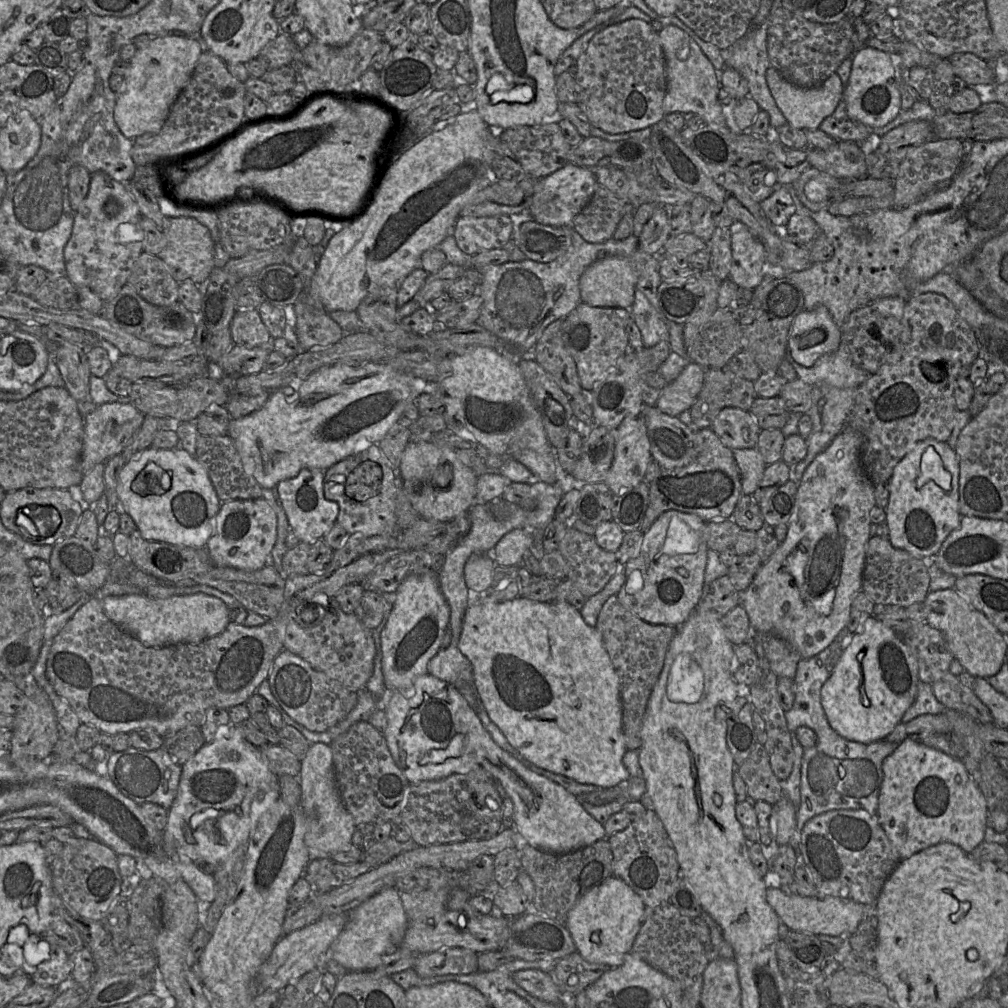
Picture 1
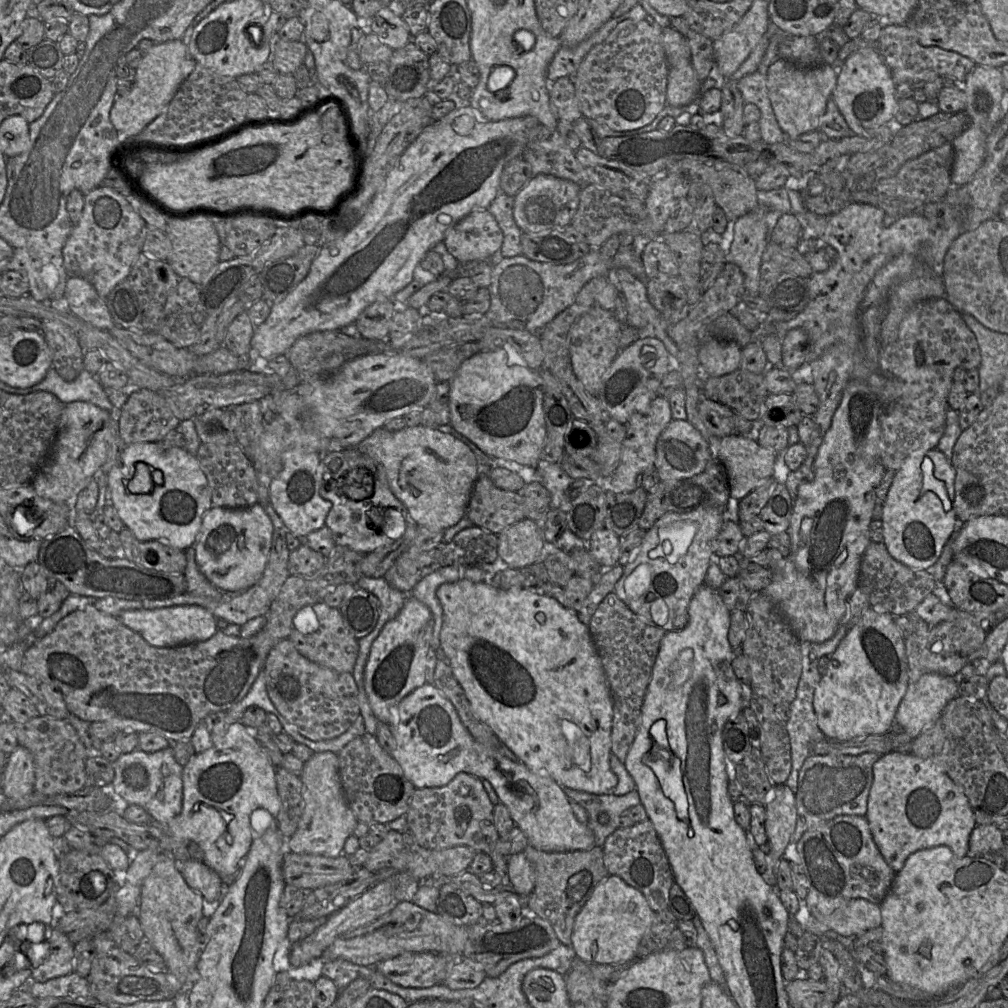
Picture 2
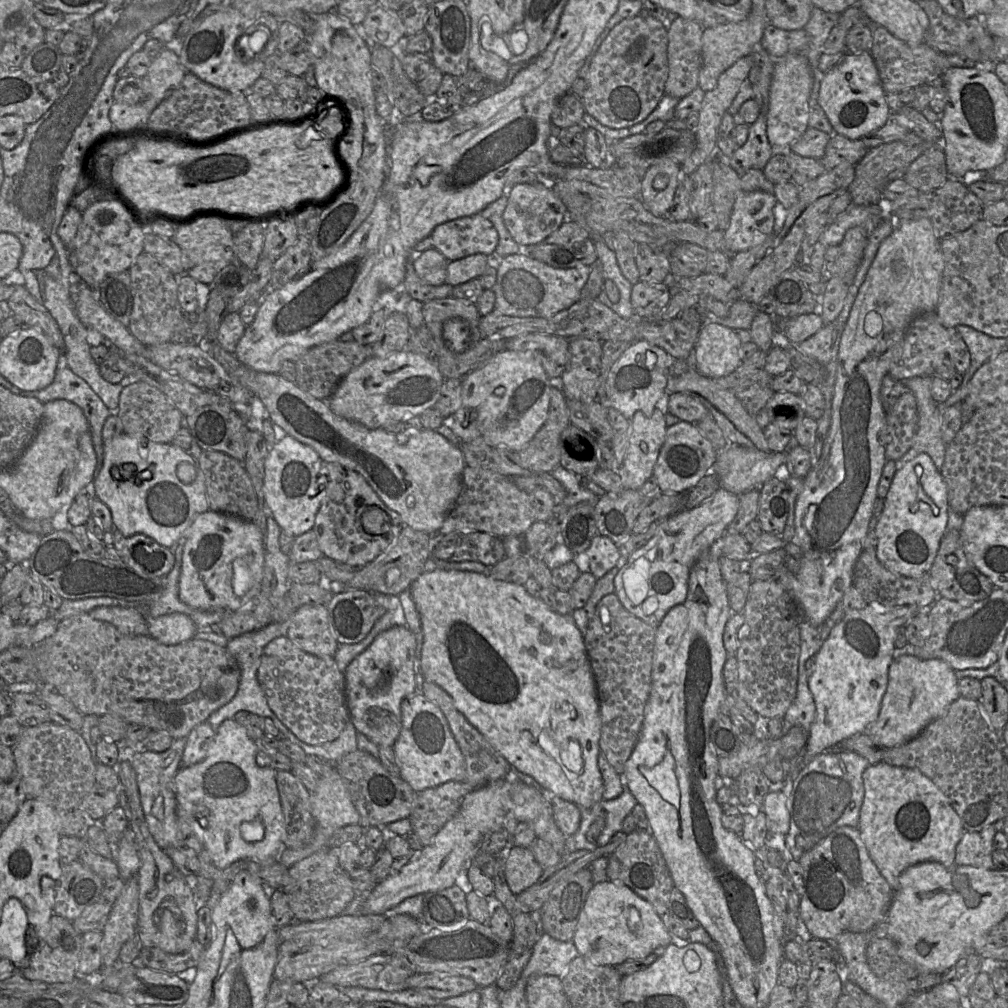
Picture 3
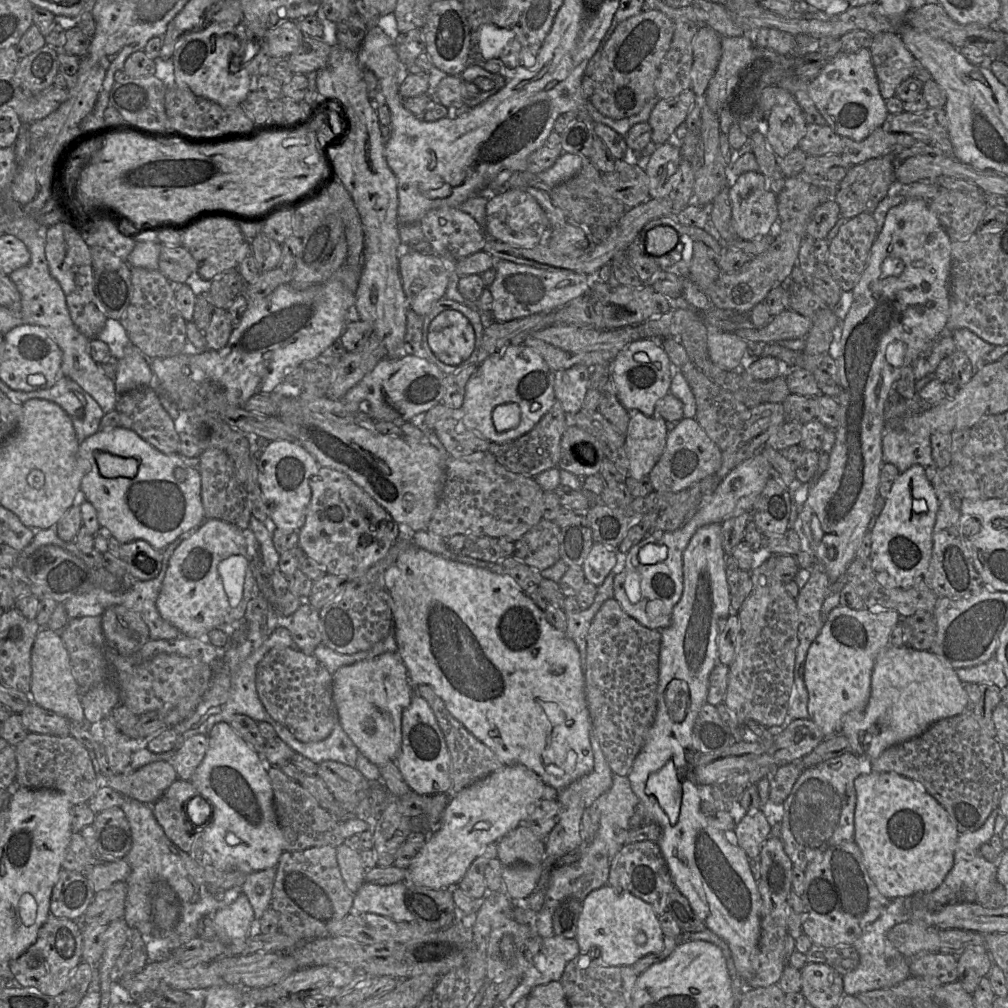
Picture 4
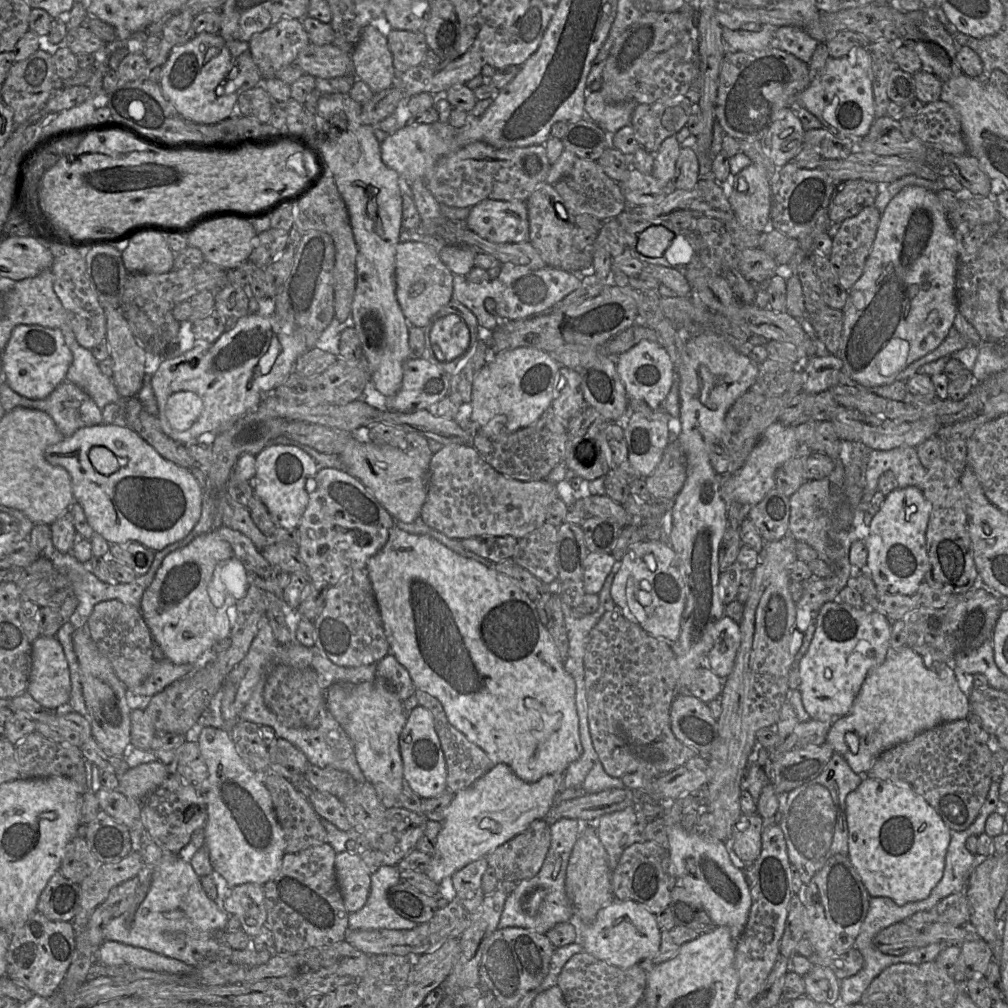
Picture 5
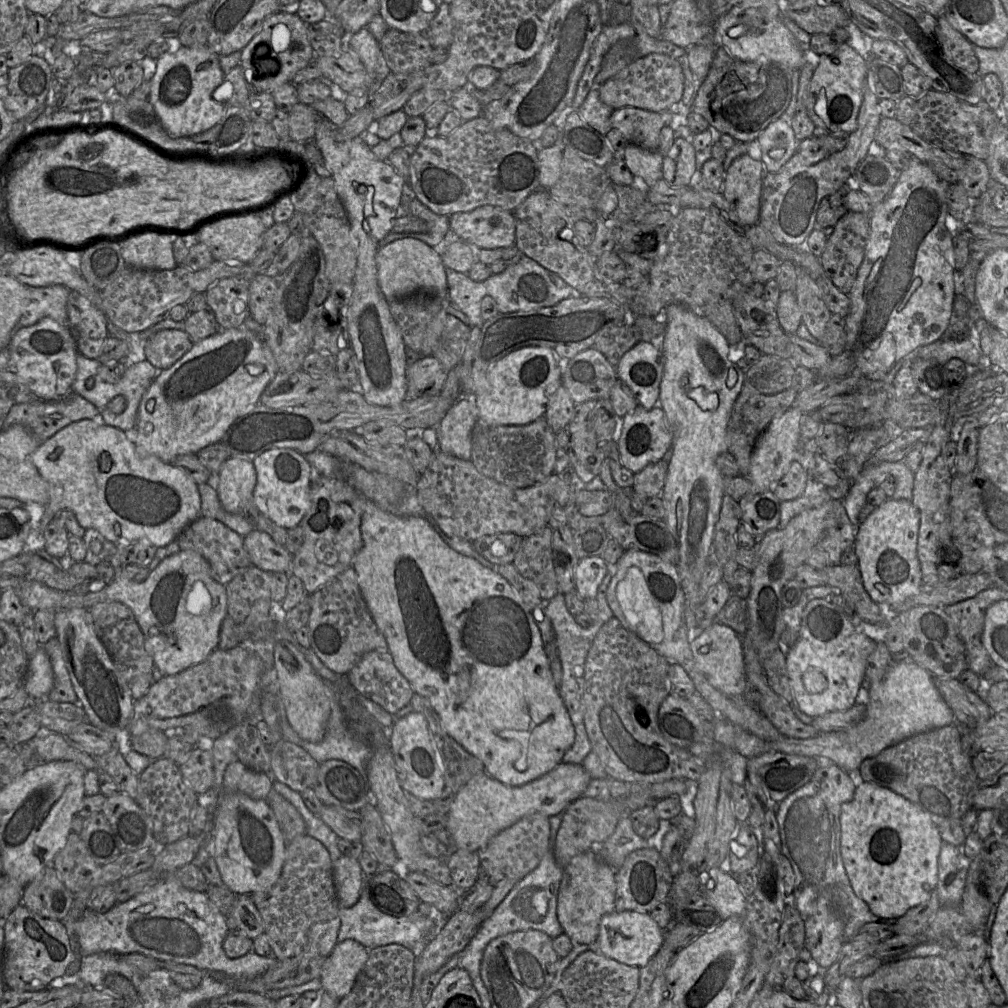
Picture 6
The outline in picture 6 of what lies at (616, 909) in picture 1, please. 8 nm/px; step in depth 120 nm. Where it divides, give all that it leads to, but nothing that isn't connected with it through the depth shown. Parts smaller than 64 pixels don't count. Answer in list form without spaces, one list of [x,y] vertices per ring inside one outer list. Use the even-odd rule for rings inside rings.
[[[614,910],[602,917],[594,947],[608,958],[642,968],[661,948],[664,942],[664,932],[649,913]]]

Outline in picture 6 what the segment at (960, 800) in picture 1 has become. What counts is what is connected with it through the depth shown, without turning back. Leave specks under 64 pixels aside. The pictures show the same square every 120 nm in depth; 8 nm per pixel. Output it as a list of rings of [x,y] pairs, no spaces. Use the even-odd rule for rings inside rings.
[[[864,782],[856,787],[852,799],[842,805],[839,822],[840,853],[850,885],[855,895],[868,905],[873,914],[881,919],[899,919],[909,909],[926,902],[930,898],[938,883],[938,857],[943,840],[939,834],[937,826],[934,824],[927,812],[923,811],[918,805],[912,803],[905,797],[893,792],[890,789],[883,788],[873,783]]]

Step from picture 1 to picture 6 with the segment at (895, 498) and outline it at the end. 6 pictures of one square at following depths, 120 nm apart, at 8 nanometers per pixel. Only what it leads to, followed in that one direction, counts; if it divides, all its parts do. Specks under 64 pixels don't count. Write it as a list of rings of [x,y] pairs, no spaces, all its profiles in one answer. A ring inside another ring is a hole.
[[[887,499],[859,525],[853,544],[861,573],[863,585],[871,599],[876,603],[899,605],[919,592],[922,585],[921,567],[917,555],[917,541],[920,525],[920,513],[910,500]]]

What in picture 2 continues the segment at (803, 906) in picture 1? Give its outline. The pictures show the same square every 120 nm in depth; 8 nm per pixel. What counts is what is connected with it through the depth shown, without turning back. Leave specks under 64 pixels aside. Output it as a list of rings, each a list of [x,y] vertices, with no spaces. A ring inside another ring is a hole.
[[[857,898],[846,901],[821,923],[840,935],[855,938],[881,926],[882,916],[878,904]]]

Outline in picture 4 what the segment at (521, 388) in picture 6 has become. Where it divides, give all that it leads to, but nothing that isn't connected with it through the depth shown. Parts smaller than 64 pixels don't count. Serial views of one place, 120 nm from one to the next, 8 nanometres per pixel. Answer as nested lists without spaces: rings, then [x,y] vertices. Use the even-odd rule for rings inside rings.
[[[525,345],[508,346],[484,360],[471,375],[465,387],[461,421],[491,443],[505,444],[529,432],[549,411],[555,398],[554,372],[544,358]],[[508,404],[518,405],[519,422],[512,429],[498,432],[492,420],[493,411]]]

